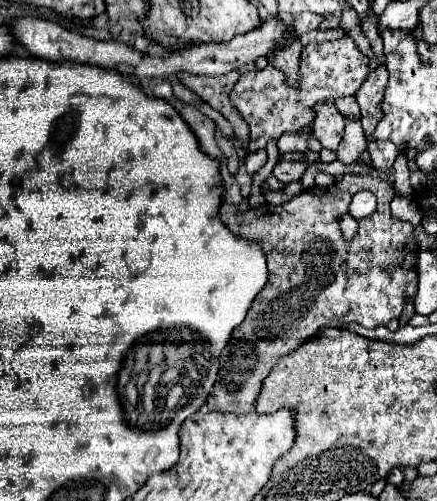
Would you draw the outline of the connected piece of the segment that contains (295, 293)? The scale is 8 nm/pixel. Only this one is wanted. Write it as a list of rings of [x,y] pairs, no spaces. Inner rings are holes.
[[[349,173],[333,187],[329,187],[329,191],[313,187],[291,197],[283,205],[265,203],[259,207],[249,207],[247,211],[241,211],[243,215],[237,221],[227,223],[227,227],[235,235],[257,241],[263,247],[269,265],[269,281],[253,301],[245,321],[233,331],[231,343],[221,353],[219,377],[211,391],[211,397],[207,399],[209,411],[229,411],[237,415],[253,411],[255,399],[261,391],[261,383],[277,365],[277,361],[283,355],[293,353],[305,341],[317,337],[319,331],[325,327],[347,327],[347,323],[359,323],[373,329],[401,317],[405,301],[415,299],[417,293],[419,245],[413,237],[413,225],[407,221],[399,221],[391,215],[389,203],[393,201],[393,197],[393,187],[385,179]],[[363,189],[371,191],[377,197],[377,211],[359,221],[359,231],[353,239],[343,239],[339,217],[349,213],[349,203],[353,195]]]

